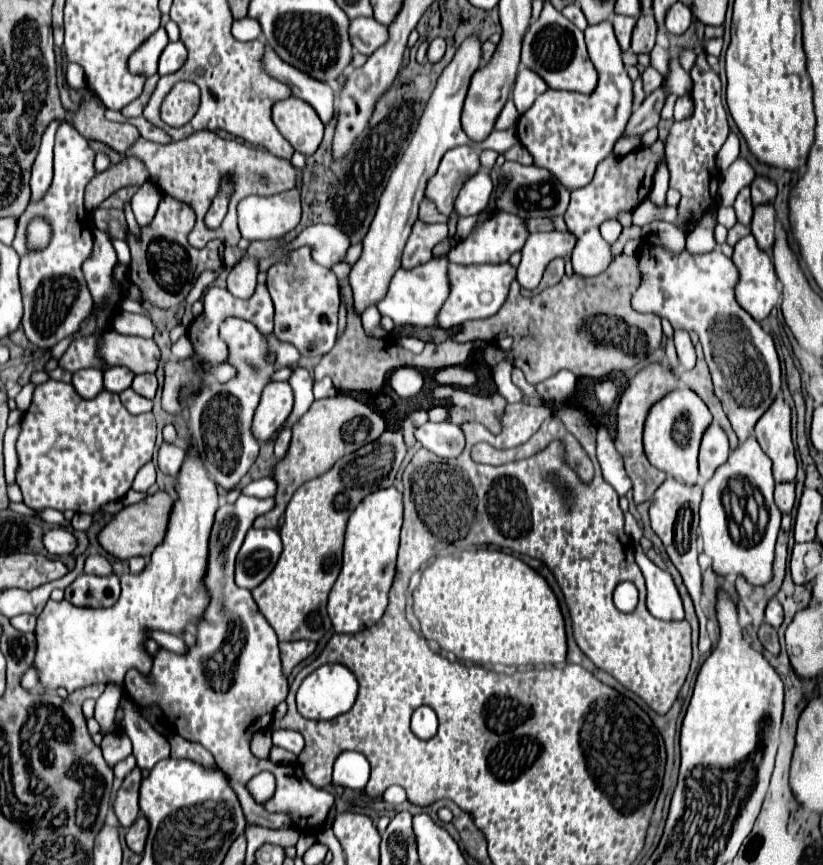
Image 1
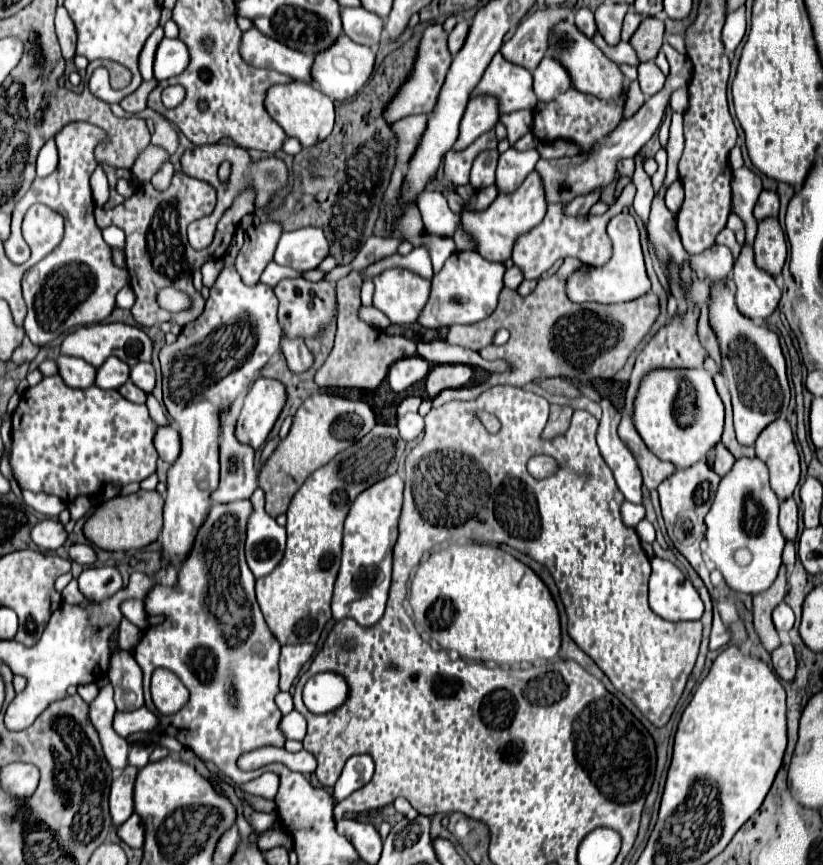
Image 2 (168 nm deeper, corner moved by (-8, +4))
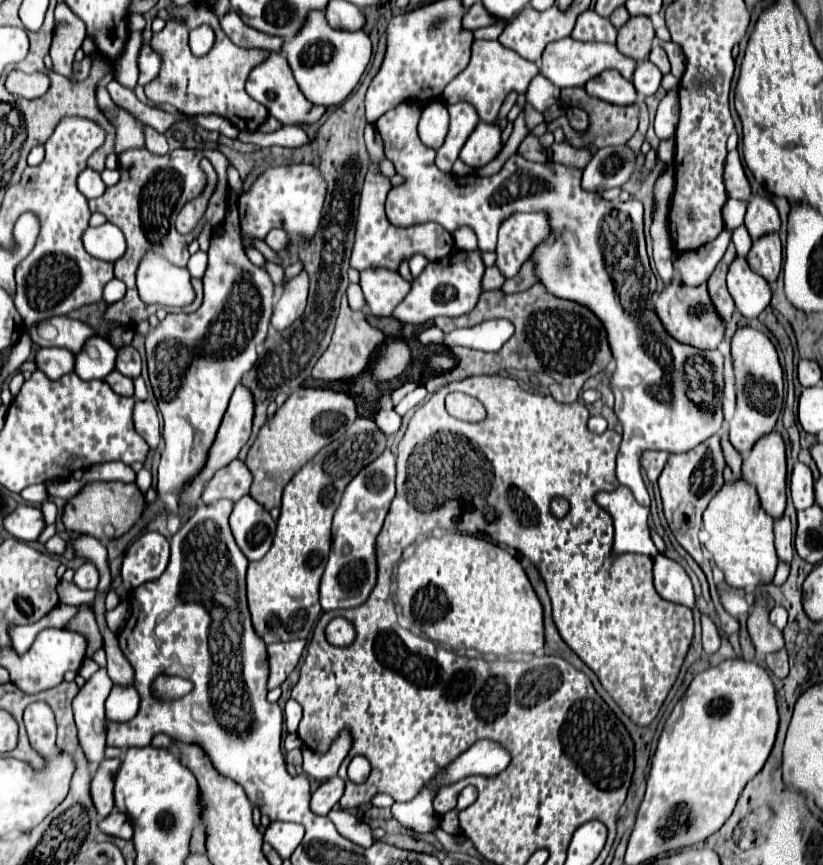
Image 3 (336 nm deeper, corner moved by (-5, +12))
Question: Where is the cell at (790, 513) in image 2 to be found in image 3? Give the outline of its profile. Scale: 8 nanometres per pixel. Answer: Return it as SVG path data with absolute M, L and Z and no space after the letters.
M787 516L775 522L775 550L779 562L789 564L793 560L793 528Z

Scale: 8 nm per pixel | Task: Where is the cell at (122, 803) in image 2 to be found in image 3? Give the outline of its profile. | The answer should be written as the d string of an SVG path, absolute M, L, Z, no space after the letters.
M119 758L103 760L91 778L89 794L91 794L93 806L99 814L99 818L109 816L111 810L115 808L115 804L113 804L113 778L115 778L115 770L119 770L119 764L121 764Z

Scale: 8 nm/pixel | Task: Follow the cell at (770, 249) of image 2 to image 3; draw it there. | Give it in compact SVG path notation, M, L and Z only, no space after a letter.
M771 234L753 242L751 252L747 254L747 262L753 272L763 276L769 284L775 284L781 272L781 254L783 246L779 234Z

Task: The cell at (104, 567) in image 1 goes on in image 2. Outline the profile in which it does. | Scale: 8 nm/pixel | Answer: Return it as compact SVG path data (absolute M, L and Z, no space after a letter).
M72 544L70 548L70 558L78 564L86 564L86 566L92 566L96 564L98 556L94 552L94 548L90 544Z

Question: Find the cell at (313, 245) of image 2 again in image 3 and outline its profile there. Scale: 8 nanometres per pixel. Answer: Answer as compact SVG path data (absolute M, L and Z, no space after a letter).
M271 230L265 236L265 242L273 250L283 250L283 248L287 248L287 234L283 230Z

